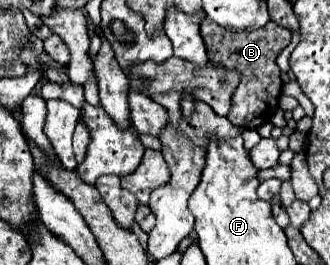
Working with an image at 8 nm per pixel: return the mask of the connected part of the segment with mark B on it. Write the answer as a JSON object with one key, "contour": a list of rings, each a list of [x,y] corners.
{"contour":[[[209,18],[201,22],[201,38],[207,46],[207,58],[211,64],[219,68],[233,68],[239,70],[241,82],[231,96],[231,110],[227,120],[237,128],[259,128],[261,124],[269,122],[273,112],[277,110],[277,100],[281,94],[281,78],[279,66],[275,64],[279,52],[291,42],[291,32],[273,20],[269,20],[263,28],[255,32],[233,32],[225,30],[219,24],[213,24]]]}

